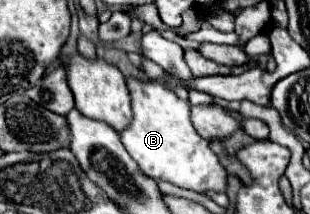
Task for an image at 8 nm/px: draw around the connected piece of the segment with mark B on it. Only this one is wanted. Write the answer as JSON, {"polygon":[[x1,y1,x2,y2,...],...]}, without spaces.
{"polygon":[[126,77,126,85,132,97,132,121,130,125,120,133,122,145,130,153,130,157,138,163,138,167,152,179,164,179,178,187,190,189,190,191,224,191,226,187,226,169,220,165,218,157,208,147,208,141,198,137,196,129,190,123,190,103,186,99,176,97,168,87,164,87,158,81,142,81,136,77]]}

